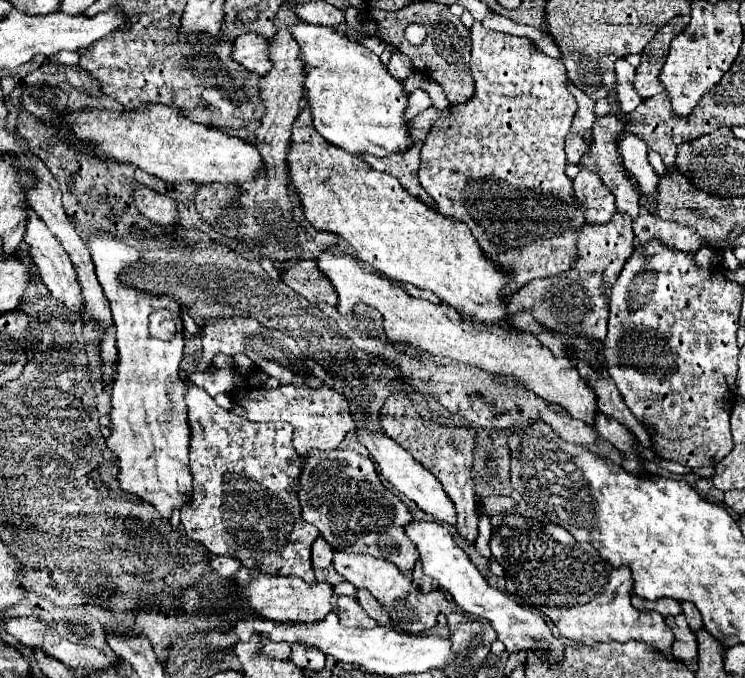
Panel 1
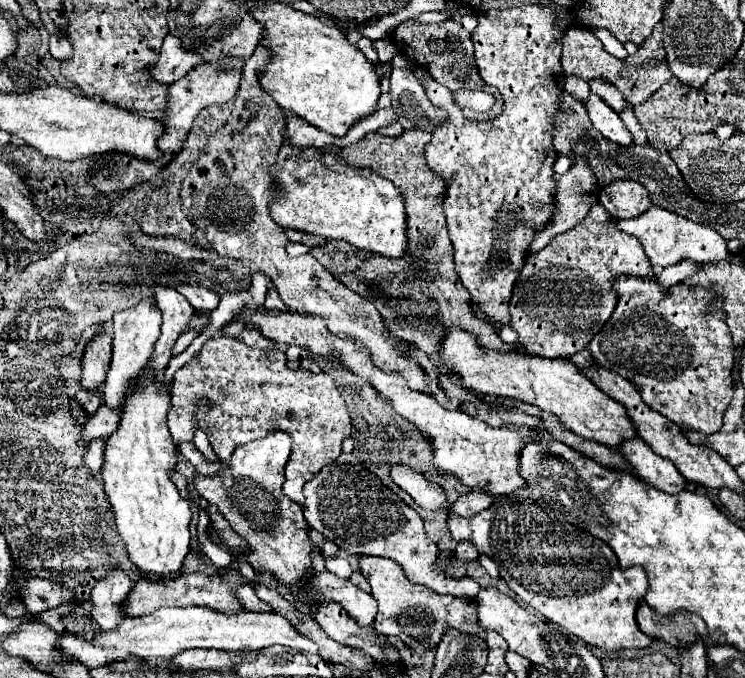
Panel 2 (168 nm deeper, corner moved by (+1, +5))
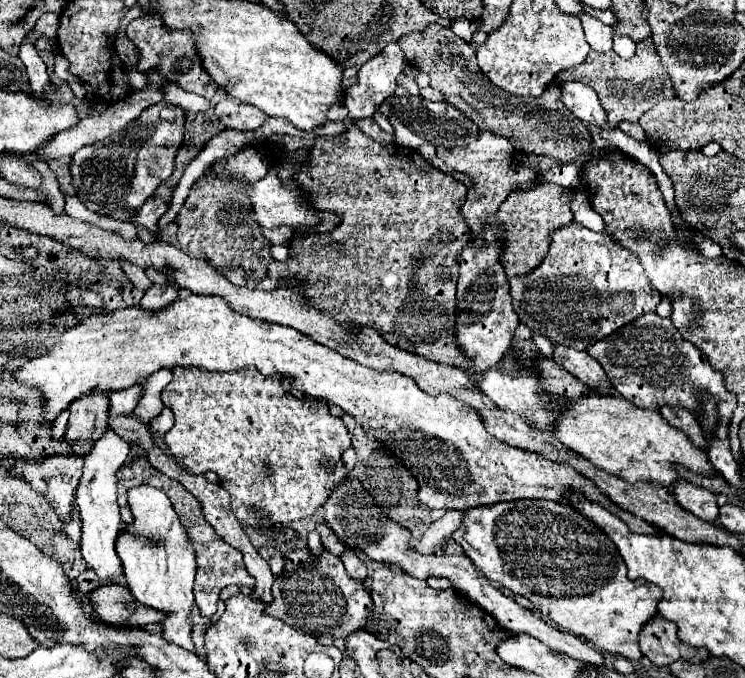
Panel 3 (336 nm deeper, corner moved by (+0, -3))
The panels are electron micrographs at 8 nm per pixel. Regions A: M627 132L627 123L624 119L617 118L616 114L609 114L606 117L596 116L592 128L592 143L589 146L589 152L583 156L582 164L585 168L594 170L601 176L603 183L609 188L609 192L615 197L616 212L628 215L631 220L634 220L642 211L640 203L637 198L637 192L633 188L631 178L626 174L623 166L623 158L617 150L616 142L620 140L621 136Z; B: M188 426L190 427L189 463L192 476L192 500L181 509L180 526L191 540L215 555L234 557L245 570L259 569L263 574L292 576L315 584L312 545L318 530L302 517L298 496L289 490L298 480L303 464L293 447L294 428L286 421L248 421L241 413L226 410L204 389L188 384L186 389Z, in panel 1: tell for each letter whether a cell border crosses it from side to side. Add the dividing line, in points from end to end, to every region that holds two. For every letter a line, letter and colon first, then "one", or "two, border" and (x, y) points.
A: one
B: one

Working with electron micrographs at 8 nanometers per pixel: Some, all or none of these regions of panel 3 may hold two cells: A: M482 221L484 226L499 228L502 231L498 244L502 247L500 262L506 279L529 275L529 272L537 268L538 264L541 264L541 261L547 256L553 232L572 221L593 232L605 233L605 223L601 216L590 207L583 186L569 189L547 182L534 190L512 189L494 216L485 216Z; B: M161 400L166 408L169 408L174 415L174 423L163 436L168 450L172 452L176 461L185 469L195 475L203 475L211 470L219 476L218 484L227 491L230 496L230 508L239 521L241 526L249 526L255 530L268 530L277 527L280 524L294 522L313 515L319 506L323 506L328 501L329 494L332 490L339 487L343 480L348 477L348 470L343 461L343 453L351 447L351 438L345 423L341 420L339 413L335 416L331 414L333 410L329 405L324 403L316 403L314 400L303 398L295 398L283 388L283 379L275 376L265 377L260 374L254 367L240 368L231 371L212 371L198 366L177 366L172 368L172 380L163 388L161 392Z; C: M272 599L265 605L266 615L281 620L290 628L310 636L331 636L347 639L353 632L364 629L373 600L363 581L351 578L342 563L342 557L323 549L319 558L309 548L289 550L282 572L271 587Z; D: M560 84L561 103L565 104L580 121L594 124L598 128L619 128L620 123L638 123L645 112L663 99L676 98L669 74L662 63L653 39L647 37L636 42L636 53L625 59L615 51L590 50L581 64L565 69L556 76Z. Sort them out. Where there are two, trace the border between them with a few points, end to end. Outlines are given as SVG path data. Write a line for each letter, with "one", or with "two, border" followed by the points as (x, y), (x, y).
A: two, border (573, 189), (569, 194), (568, 207), (574, 220)
B: one
C: one
D: two, border (560, 84), (564, 80), (586, 83), (595, 92), (605, 112), (605, 123), (608, 126)

